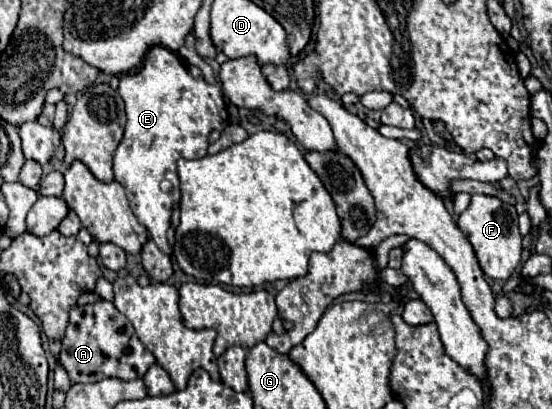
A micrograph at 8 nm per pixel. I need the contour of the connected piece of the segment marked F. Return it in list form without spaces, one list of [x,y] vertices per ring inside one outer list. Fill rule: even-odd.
[[[471,195],[471,203],[465,213],[459,215],[457,227],[473,245],[477,261],[487,277],[507,279],[521,261],[521,235],[517,227],[517,211],[511,203],[493,195]]]

